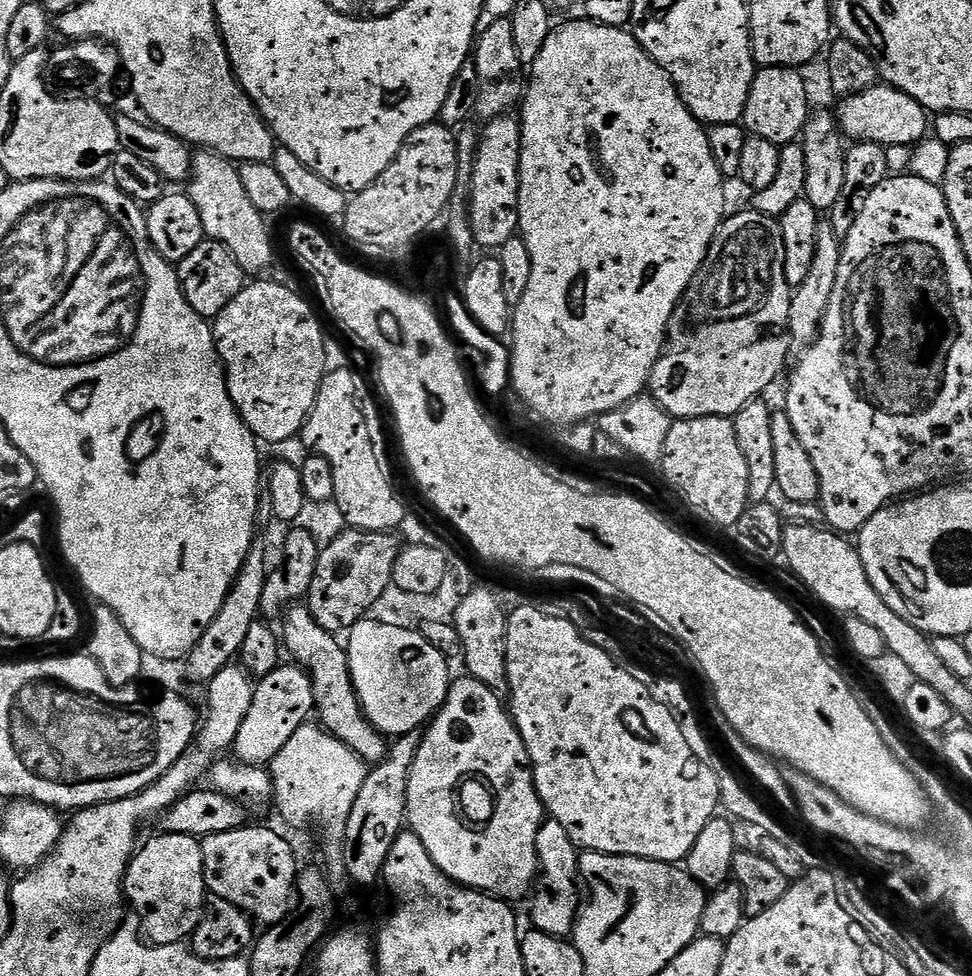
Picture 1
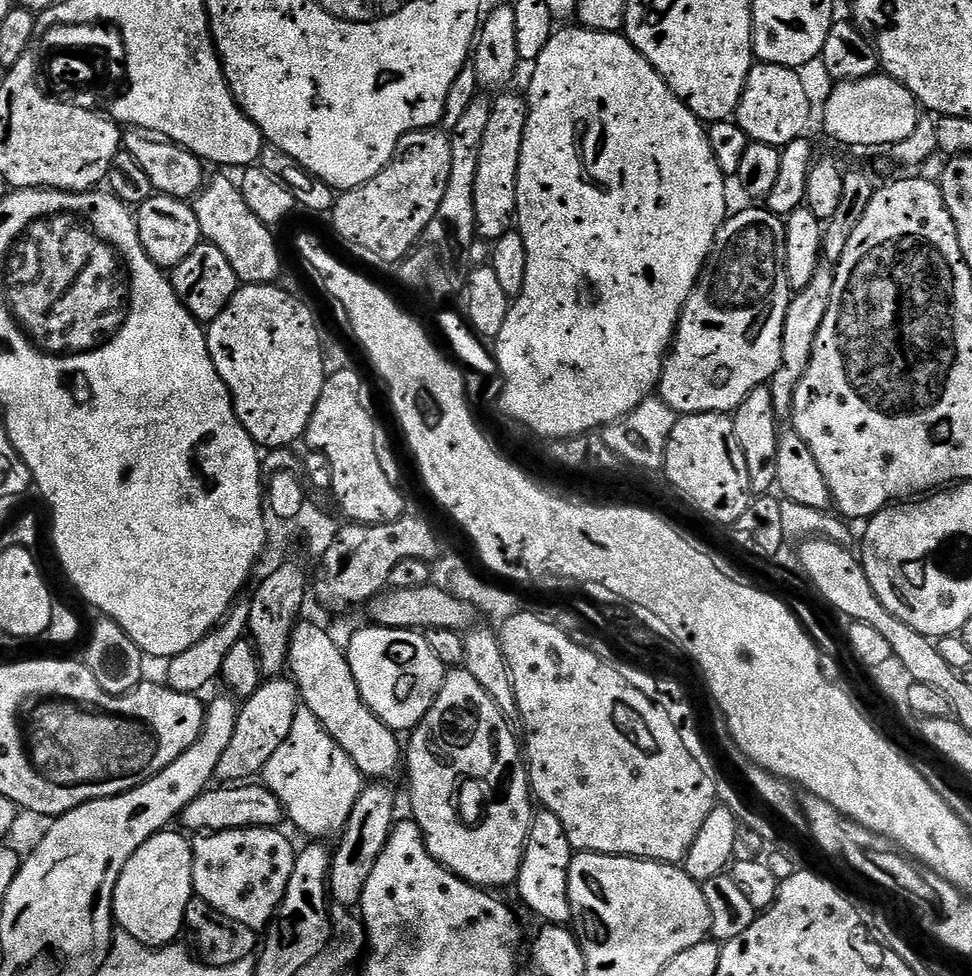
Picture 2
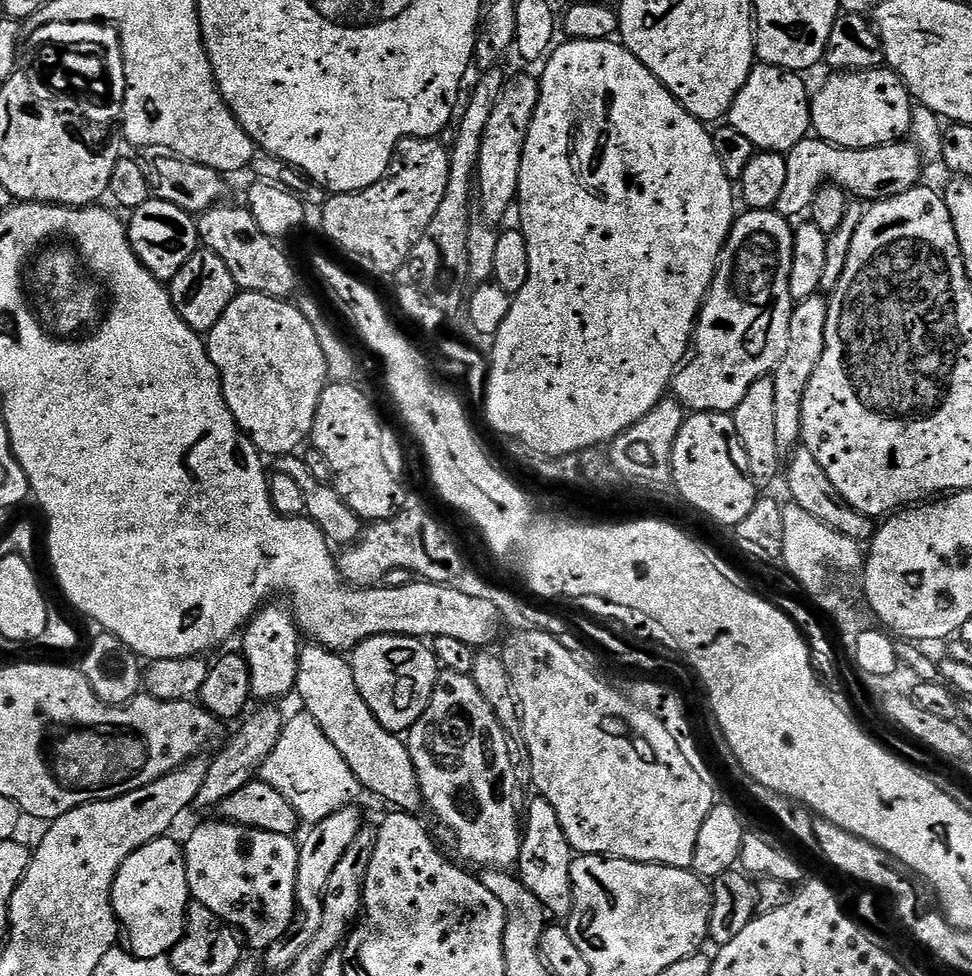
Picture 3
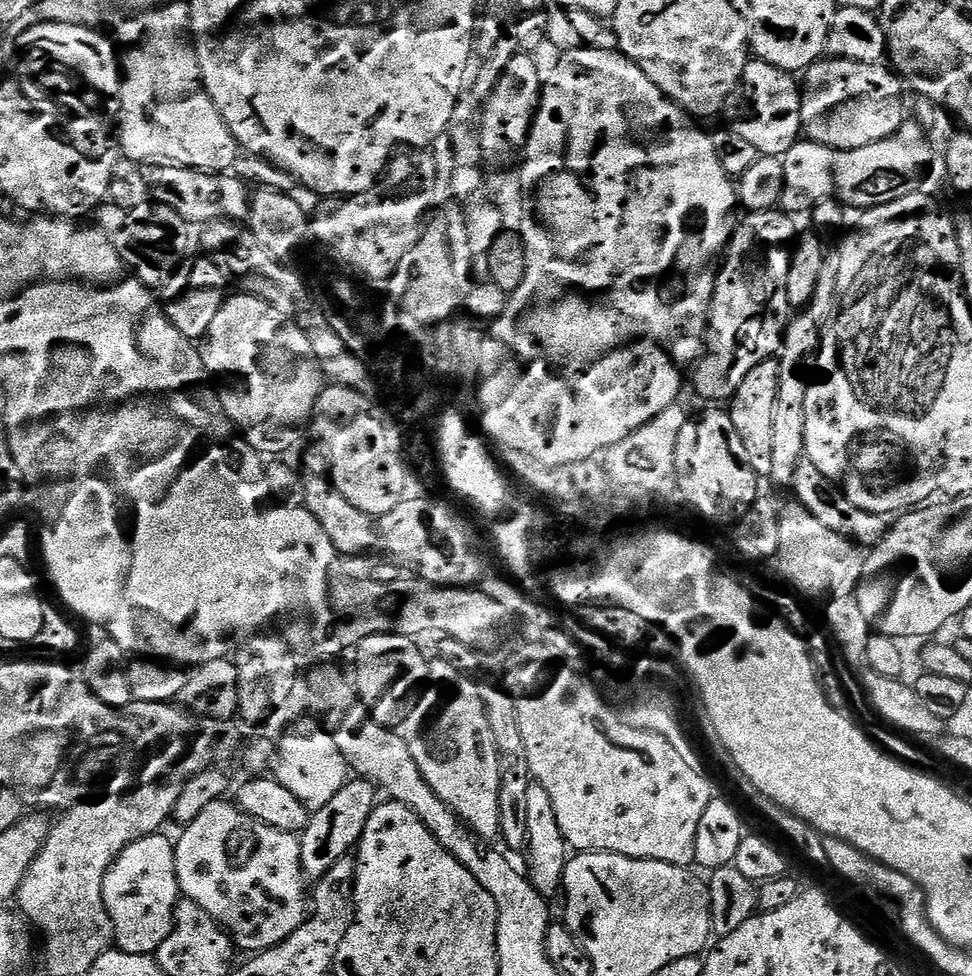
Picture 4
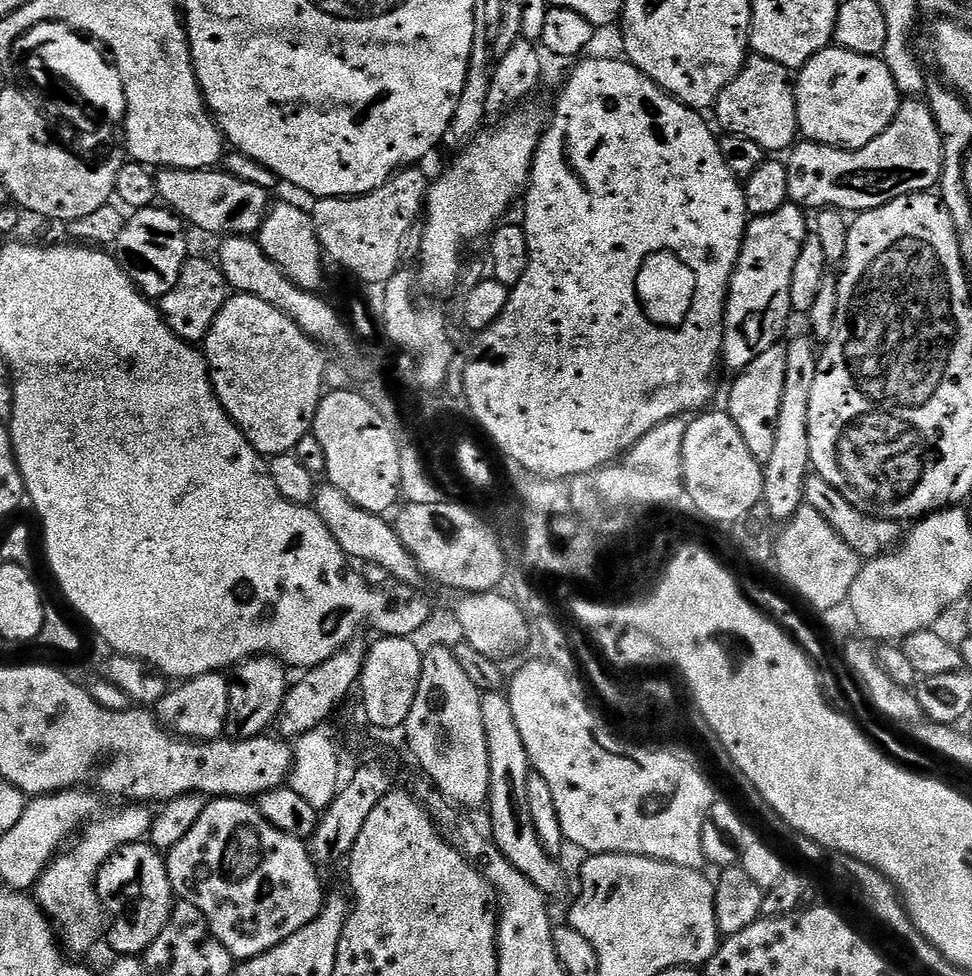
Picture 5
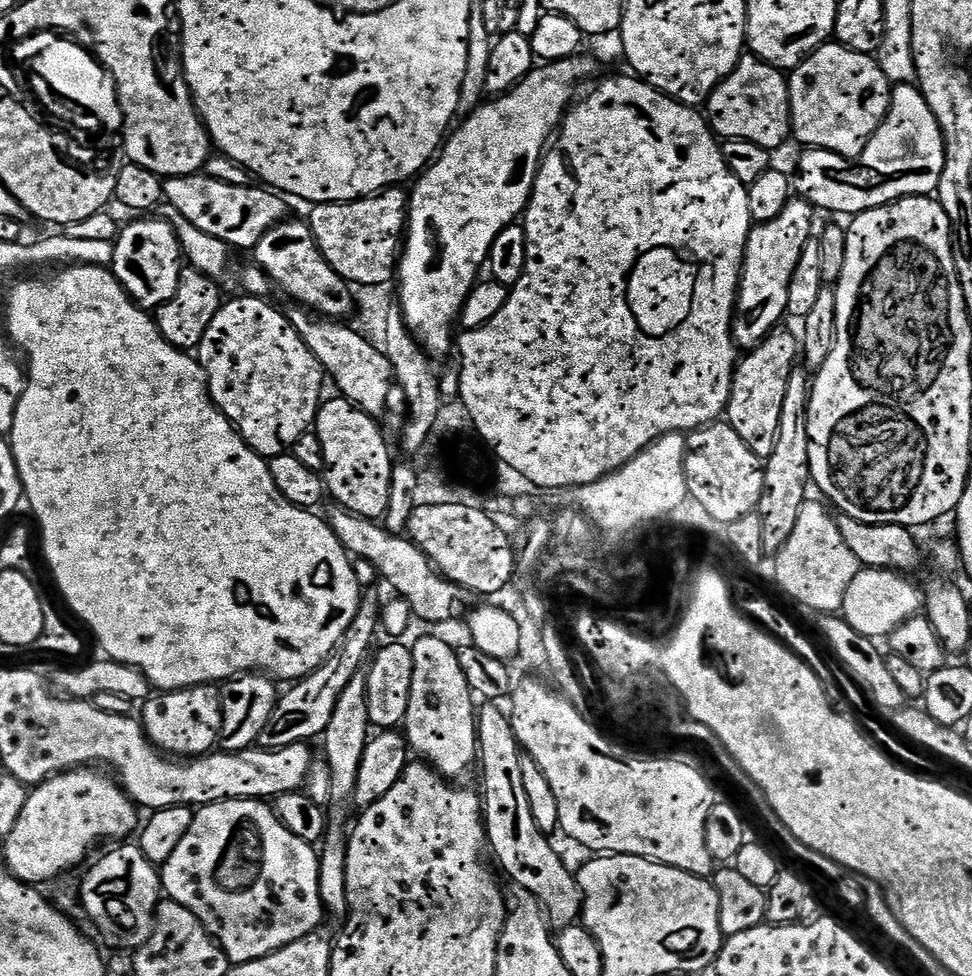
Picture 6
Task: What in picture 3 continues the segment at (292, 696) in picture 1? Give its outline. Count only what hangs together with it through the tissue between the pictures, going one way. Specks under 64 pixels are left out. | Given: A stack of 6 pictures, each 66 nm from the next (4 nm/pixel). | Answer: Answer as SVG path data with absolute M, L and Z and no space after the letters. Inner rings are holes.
M260 706L252 717L249 715L243 721L245 724L233 734L232 741L216 757L211 757L208 777L206 782L202 782L202 788L198 790L194 803L197 809L199 807L215 809L226 798L230 798L234 790L242 790L242 786L249 784L259 773L269 754L274 750L286 721L284 716L280 717L280 712L276 708L279 707Z

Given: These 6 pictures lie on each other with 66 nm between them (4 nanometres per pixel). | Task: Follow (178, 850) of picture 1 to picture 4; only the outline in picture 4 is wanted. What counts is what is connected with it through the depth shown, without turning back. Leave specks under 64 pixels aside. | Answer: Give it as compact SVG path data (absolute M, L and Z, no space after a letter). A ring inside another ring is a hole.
M164 834L147 836L122 850L122 854L110 866L104 879L104 905L110 914L114 944L119 951L135 956L152 956L166 942L174 922L176 903L182 898L180 883L176 877L176 850L173 841Z

